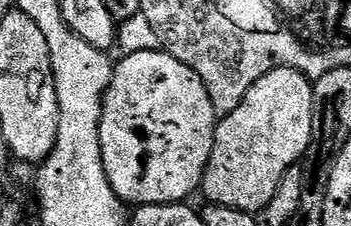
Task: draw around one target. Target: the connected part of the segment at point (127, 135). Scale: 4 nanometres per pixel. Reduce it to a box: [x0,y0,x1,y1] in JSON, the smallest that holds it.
[100,50,216,206]

